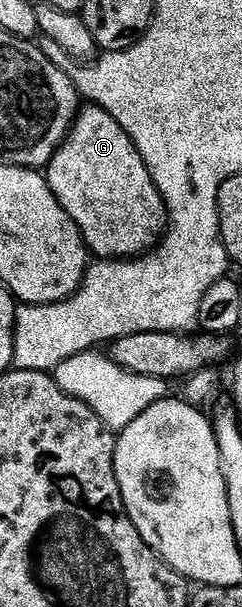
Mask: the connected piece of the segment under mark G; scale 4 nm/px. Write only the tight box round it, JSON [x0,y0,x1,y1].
[47,104,167,260]

